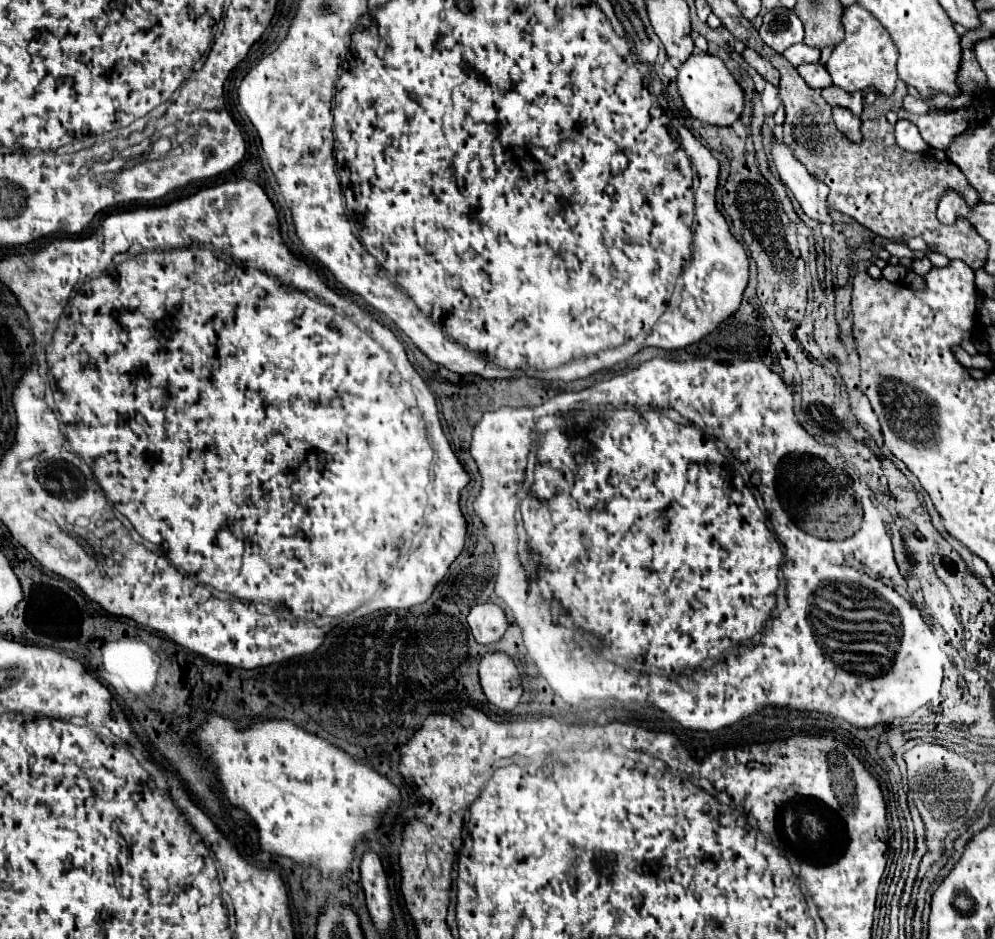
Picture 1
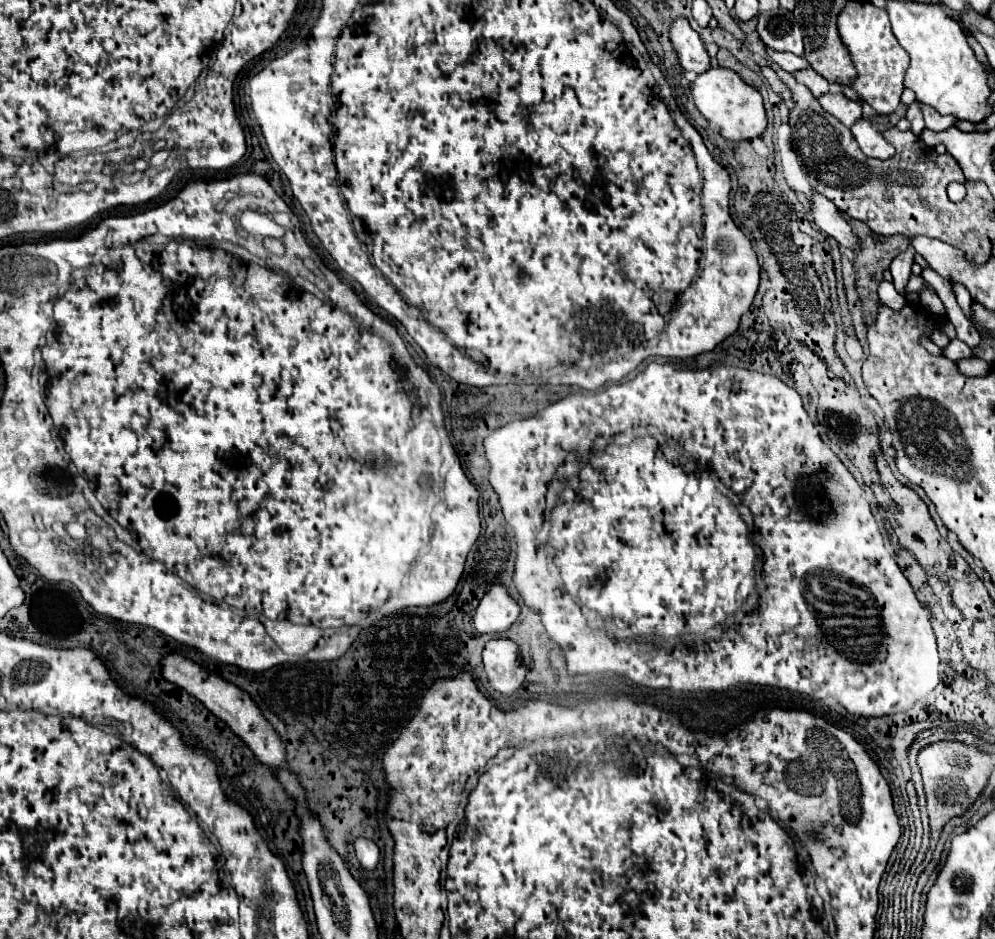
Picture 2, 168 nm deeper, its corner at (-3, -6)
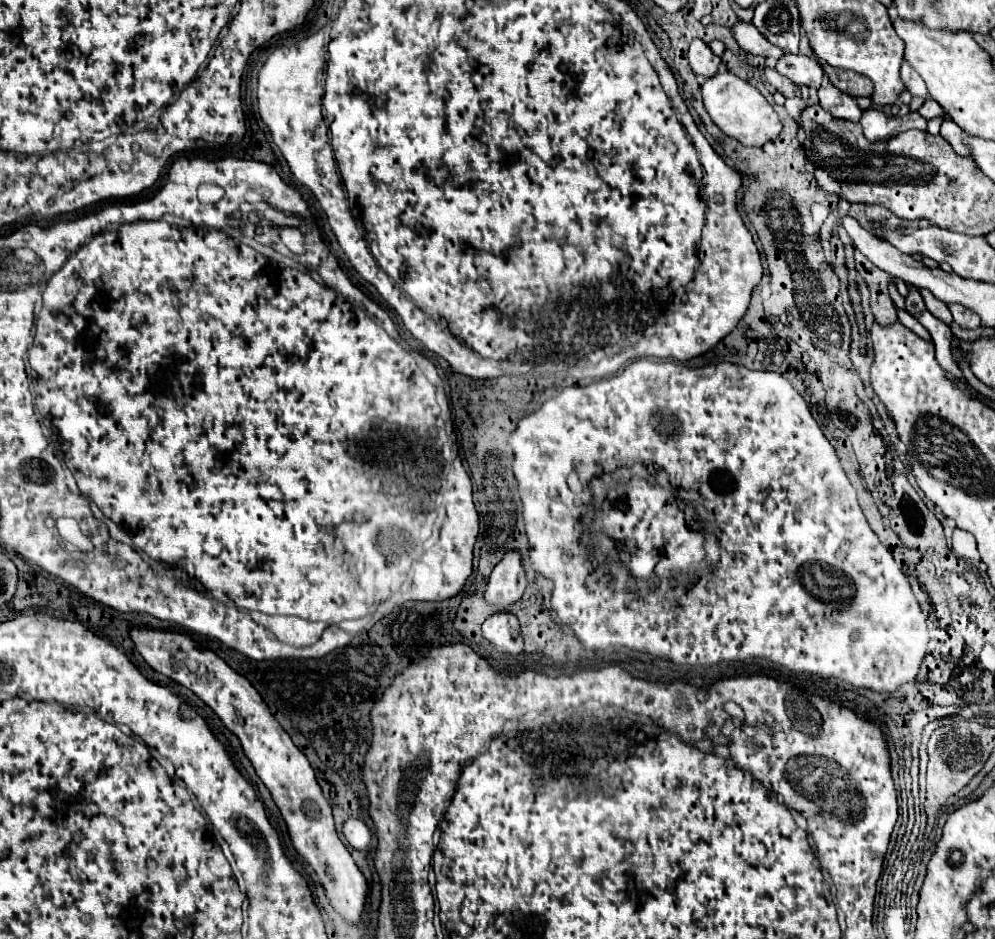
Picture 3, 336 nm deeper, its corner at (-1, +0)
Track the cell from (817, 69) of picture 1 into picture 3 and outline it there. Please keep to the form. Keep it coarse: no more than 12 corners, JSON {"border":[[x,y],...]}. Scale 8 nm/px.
{"border":[[785,54],[775,70],[799,86],[819,88],[823,68],[811,56]]}

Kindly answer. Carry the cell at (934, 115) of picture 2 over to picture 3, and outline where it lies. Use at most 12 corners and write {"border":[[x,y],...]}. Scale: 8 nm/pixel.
{"border":[[945,120],[941,136],[953,146],[959,156],[967,154],[963,146],[963,130]]}

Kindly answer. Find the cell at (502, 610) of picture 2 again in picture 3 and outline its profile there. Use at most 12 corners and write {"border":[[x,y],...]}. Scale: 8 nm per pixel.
{"border":[[509,550],[489,576],[485,600],[507,608],[523,596],[521,552]]}

